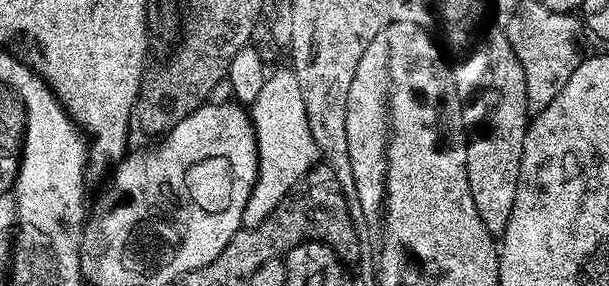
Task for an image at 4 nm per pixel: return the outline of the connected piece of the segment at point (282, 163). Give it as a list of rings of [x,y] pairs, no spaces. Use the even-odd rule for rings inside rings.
[[[283,65],[267,74],[249,113],[254,121],[254,135],[258,138],[258,170],[266,171],[262,183],[274,183],[270,191],[262,187],[262,195],[258,195],[258,203],[254,203],[258,211],[244,209],[242,219],[250,219],[250,227],[254,227],[254,219],[258,219],[258,215],[268,217],[268,213],[280,205],[282,198],[314,168],[320,156],[316,141],[312,141],[312,129],[308,129],[308,113],[300,93],[300,81],[296,81],[296,73],[289,66]],[[262,207],[266,207],[266,211],[262,211]]]

